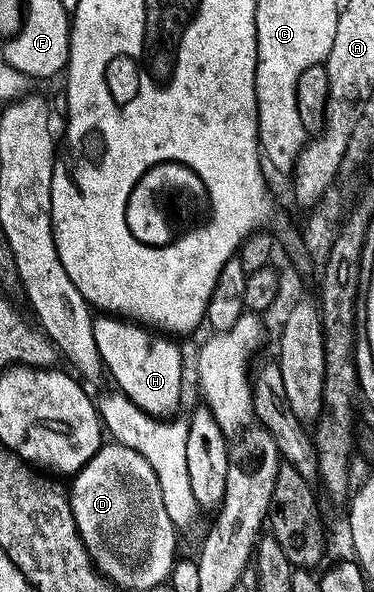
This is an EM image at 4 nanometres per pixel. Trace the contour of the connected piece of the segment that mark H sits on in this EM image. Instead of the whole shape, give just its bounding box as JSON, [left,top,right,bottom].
[94,316,182,420]

